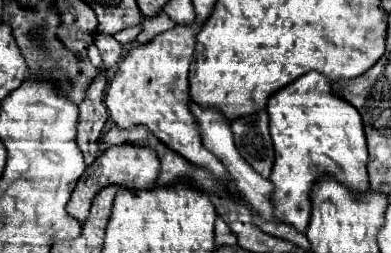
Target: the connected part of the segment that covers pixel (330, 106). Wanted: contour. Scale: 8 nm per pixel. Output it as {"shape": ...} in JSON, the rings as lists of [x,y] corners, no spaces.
{"shape":[[[310,71],[270,95],[266,111],[274,143],[274,167],[270,181],[274,183],[272,201],[278,219],[298,231],[304,231],[310,221],[312,183],[324,173],[334,175],[354,193],[366,191],[368,151],[360,113],[344,99],[332,95],[330,81],[324,79],[320,71]]]}

